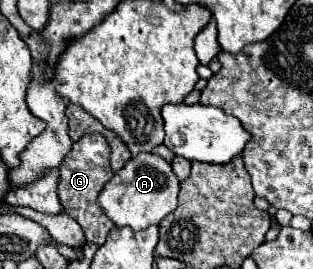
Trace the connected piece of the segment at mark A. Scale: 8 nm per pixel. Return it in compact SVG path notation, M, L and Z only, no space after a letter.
M141 152L131 158L119 172L115 172L115 176L105 184L99 194L99 206L117 228L129 226L137 232L151 224L159 224L169 212L173 212L177 206L177 192L179 180L175 178L171 164L157 154Z

